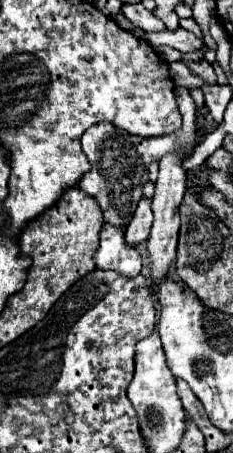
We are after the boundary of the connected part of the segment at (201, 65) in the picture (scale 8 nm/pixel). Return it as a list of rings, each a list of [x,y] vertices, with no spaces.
[[[203,58],[203,60],[197,60],[197,62],[189,62],[187,66],[189,66],[189,70],[191,70],[195,76],[203,78],[207,84],[215,84],[215,82],[217,82],[217,76],[215,76],[215,72],[213,72],[213,66],[211,66],[205,58]]]

